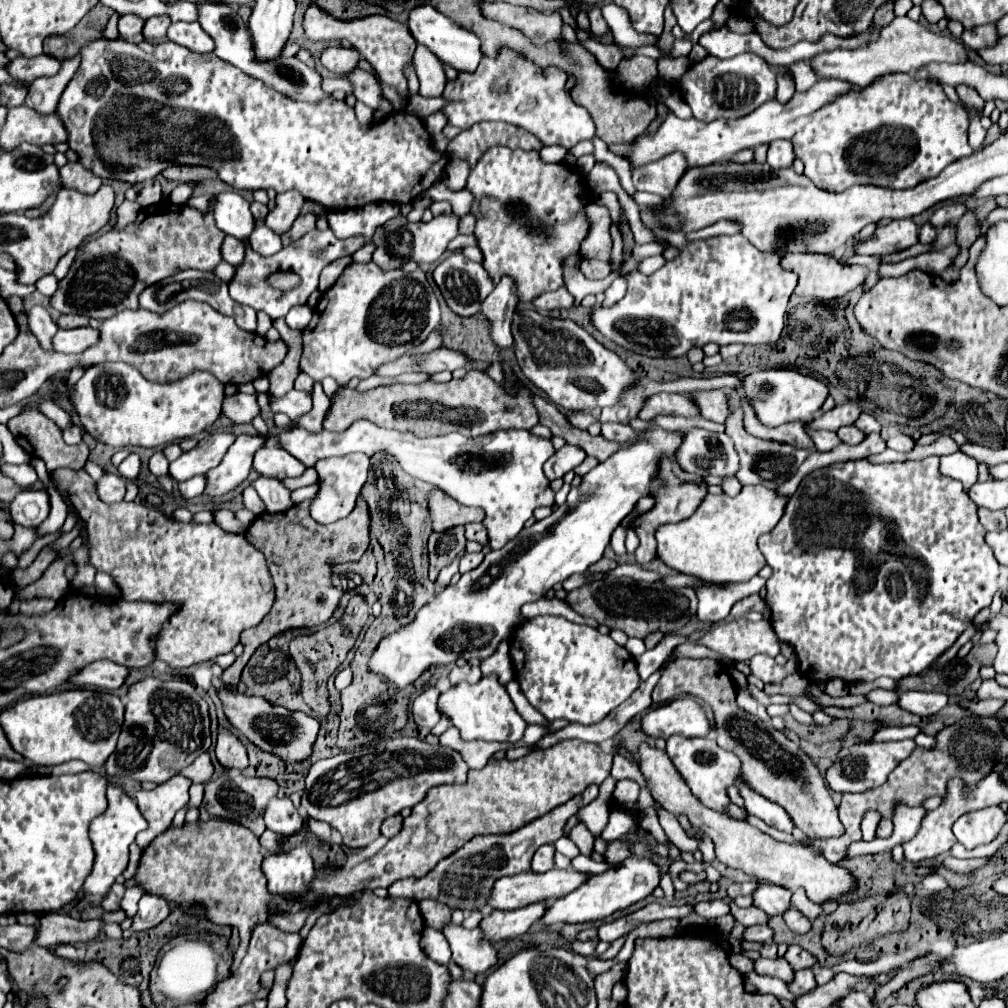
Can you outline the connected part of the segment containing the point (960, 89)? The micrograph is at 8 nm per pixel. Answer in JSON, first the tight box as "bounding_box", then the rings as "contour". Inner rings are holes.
{"bounding_box":[956,84,984,110],"contour":[[[958,84],[958,86],[956,86],[956,92],[958,92],[960,100],[962,100],[966,106],[972,106],[972,108],[978,108],[978,110],[984,108],[984,100],[980,98],[980,94],[978,94],[972,86]]]}

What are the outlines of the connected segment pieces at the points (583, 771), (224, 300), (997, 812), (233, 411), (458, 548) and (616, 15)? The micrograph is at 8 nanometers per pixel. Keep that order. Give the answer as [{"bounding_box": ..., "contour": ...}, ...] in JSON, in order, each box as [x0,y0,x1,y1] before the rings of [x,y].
[{"bounding_box":[316,740,612,902],"contour":[[[562,740],[560,744],[554,744],[552,748],[530,752],[514,762],[510,760],[490,760],[484,770],[472,770],[466,784],[442,784],[432,790],[428,790],[426,798],[412,808],[412,814],[404,820],[404,828],[388,840],[388,844],[374,854],[372,858],[364,860],[352,870],[340,870],[336,866],[328,866],[322,874],[316,874],[316,896],[328,902],[332,896],[348,896],[362,888],[388,888],[394,880],[408,878],[408,876],[424,876],[428,874],[444,856],[450,856],[456,848],[464,846],[472,836],[478,834],[506,834],[512,830],[518,830],[520,826],[544,816],[552,808],[568,802],[576,794],[584,792],[588,784],[600,784],[604,778],[608,778],[612,768],[612,752],[604,752],[600,744],[590,744],[582,740]]]},{"bounding_box":[140,270,256,332],"contour":[[[184,270],[178,272],[176,276],[170,276],[168,280],[160,280],[152,286],[148,286],[142,294],[140,294],[140,306],[150,310],[150,312],[166,312],[168,308],[184,302],[184,300],[200,300],[200,302],[208,302],[212,308],[216,308],[218,312],[224,312],[226,316],[232,316],[236,320],[236,324],[248,332],[256,332],[256,310],[236,304],[230,294],[228,294],[228,284],[224,280],[220,280],[214,272],[202,272],[202,270]]]},{"bounding_box":[952,806,1006,850],"contour":[[[990,806],[960,816],[954,822],[952,832],[964,848],[974,850],[982,844],[990,844],[1000,834],[1004,822],[1006,822],[1004,810],[998,806]]]},{"bounding_box":[222,394,260,424],"contour":[[[236,394],[232,398],[226,398],[222,414],[228,416],[236,424],[244,424],[244,422],[250,424],[260,414],[258,396],[256,394]]]},{"bounding_box":[430,526,466,582],"contour":[[[464,526],[454,528],[454,532],[442,532],[430,538],[430,580],[434,582],[438,572],[454,562],[454,558],[464,552],[466,538],[464,538]]]},{"bounding_box":[601,3,658,48],"contour":[[[611,3],[603,6],[601,11],[612,31],[616,44],[622,44],[622,46],[628,46],[628,48],[640,48],[640,46],[654,46],[658,42],[658,38],[654,34],[638,32],[632,26],[630,14],[628,14],[626,8]]]}]

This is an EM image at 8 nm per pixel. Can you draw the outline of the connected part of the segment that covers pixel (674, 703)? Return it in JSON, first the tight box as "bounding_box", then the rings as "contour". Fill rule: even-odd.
{"bounding_box":[642,698,714,740],"contour":[[[676,698],[646,712],[642,716],[642,730],[648,736],[668,740],[674,734],[704,738],[714,730],[714,726],[698,702],[692,698]]]}

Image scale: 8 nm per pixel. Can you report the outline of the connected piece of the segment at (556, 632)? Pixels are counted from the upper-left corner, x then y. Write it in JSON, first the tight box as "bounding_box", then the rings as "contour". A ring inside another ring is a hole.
{"bounding_box":[510,616,640,724],"contour":[[[562,616],[524,620],[510,640],[510,658],[522,692],[550,722],[568,718],[570,722],[594,724],[622,704],[640,684],[636,660],[626,648],[596,628],[574,624]]]}

